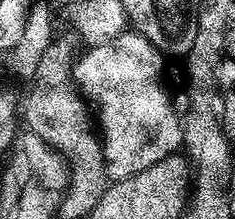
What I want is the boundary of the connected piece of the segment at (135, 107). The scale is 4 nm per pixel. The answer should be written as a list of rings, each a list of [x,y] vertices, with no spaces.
[[[125,29],[110,41],[95,47],[87,46],[84,51],[86,52],[72,63],[74,83],[96,108],[107,176],[114,181],[132,177],[136,173],[144,173],[148,165],[156,165],[156,161],[164,161],[164,157],[175,154],[182,147],[182,115],[174,108],[174,103],[162,84],[162,52],[157,51],[139,31],[133,29]]]

